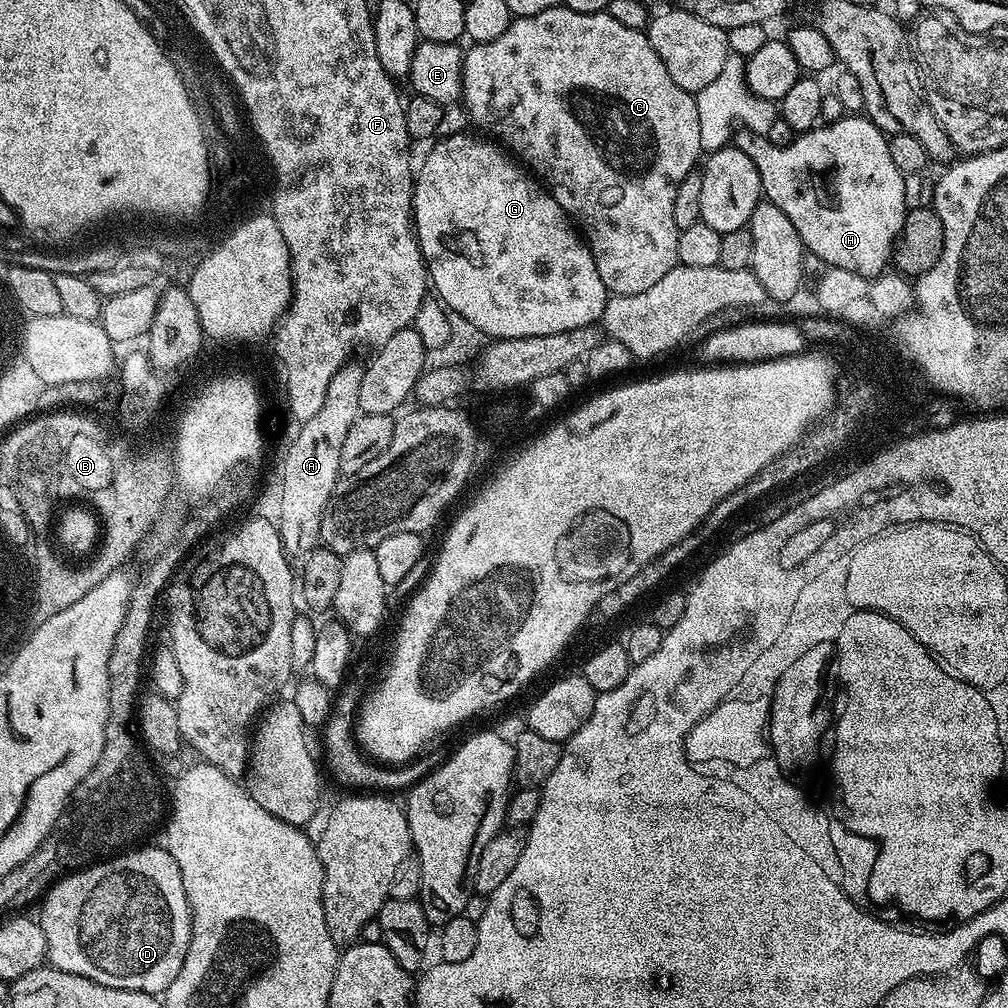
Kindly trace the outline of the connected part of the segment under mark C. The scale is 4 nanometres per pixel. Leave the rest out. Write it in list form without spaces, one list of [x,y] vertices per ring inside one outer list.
[[[561,6],[554,10],[542,10],[542,14],[517,16],[513,19],[510,30],[506,30],[506,34],[494,38],[494,42],[472,44],[465,51],[462,66],[462,103],[468,110],[469,121],[475,127],[477,124],[481,133],[489,132],[484,134],[489,137],[497,136],[492,138],[499,141],[521,165],[526,166],[533,177],[539,178],[547,185],[558,206],[562,206],[562,210],[582,233],[598,266],[598,274],[611,295],[642,294],[642,290],[650,290],[654,282],[658,282],[671,268],[676,267],[680,229],[674,222],[674,194],[678,194],[682,178],[692,173],[702,156],[698,106],[695,95],[682,90],[682,86],[677,86],[674,78],[670,78],[666,66],[662,66],[662,58],[658,58],[658,54],[654,54],[654,46],[650,46],[647,31],[622,25],[607,11],[578,14],[578,10]]]

